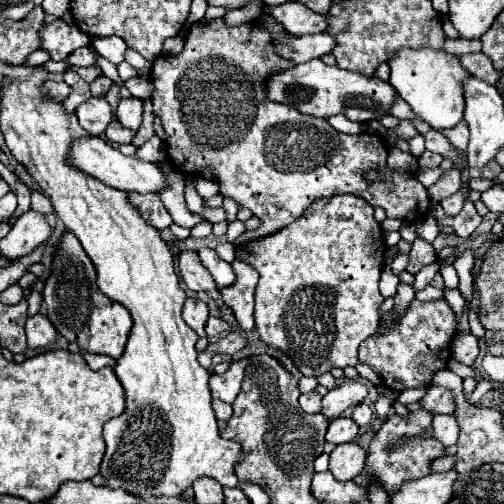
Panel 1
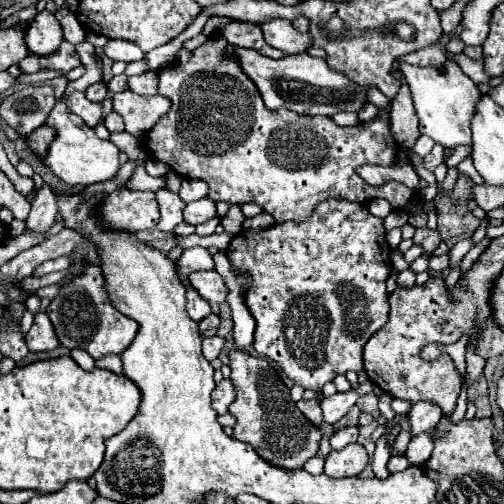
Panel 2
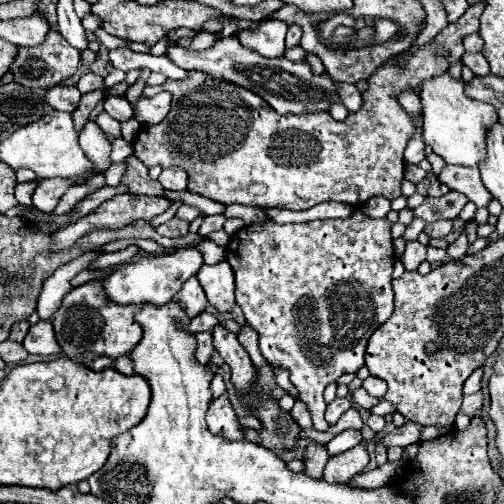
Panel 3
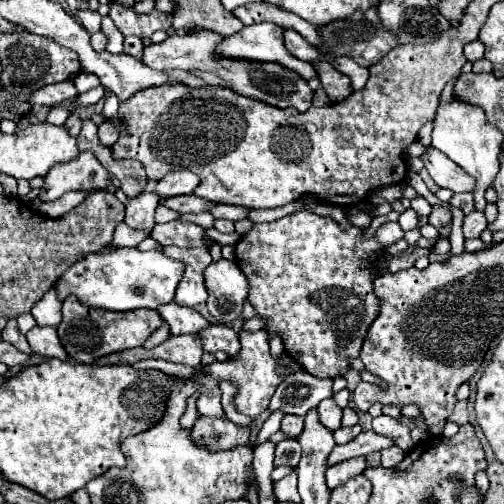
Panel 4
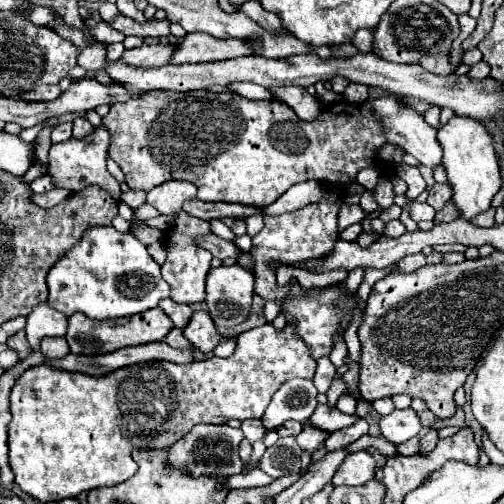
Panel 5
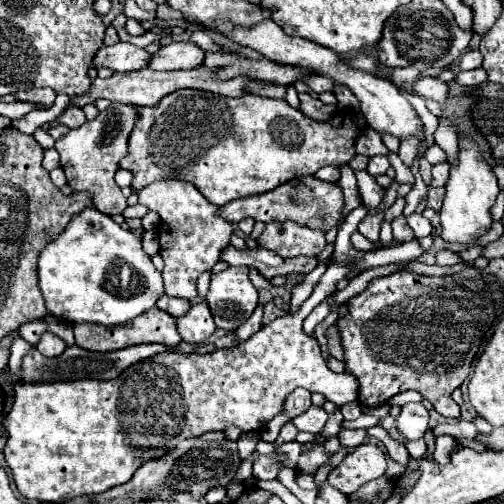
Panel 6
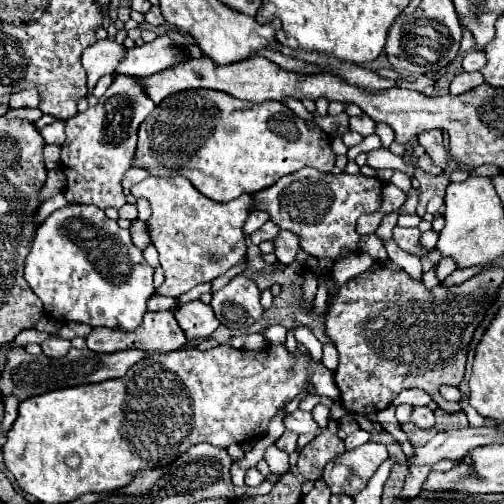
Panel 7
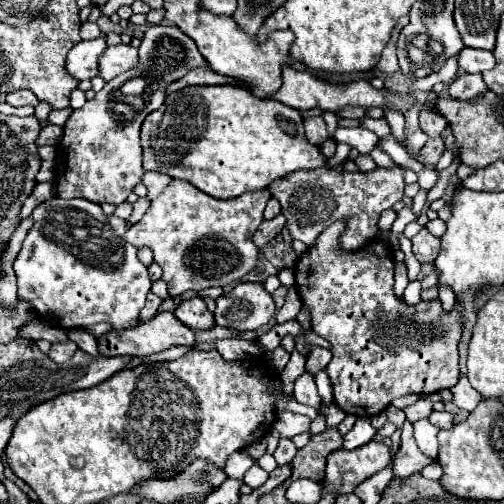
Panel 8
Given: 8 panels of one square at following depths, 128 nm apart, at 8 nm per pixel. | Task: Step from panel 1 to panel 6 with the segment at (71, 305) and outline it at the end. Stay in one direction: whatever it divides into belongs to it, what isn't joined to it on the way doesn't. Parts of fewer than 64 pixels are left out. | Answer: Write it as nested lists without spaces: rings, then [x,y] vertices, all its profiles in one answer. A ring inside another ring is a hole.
[[[150,308],[148,312],[144,312],[140,318],[122,324],[122,326],[102,326],[102,324],[76,324],[74,326],[74,336],[76,336],[76,344],[80,348],[86,350],[98,350],[98,352],[114,352],[114,350],[122,350],[128,346],[136,346],[136,344],[164,344],[168,348],[176,348],[182,338],[176,330],[176,318],[170,316],[168,312],[162,312],[158,308]]]

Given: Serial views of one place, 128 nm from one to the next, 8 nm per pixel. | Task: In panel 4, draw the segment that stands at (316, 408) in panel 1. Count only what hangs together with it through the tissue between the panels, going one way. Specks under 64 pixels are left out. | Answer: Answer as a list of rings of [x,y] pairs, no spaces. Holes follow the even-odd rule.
[[[284,416],[282,418],[282,432],[290,438],[298,438],[304,428],[304,418],[302,416]]]

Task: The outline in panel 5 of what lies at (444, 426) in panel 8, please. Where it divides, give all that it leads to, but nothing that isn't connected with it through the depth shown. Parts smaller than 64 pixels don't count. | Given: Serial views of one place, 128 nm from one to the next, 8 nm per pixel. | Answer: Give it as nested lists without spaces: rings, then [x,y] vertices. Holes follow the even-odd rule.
[[[412,408],[406,410],[394,410],[392,414],[384,416],[380,420],[380,432],[382,438],[390,440],[392,444],[400,444],[410,440],[412,436],[418,436],[418,432],[422,430],[418,412]]]

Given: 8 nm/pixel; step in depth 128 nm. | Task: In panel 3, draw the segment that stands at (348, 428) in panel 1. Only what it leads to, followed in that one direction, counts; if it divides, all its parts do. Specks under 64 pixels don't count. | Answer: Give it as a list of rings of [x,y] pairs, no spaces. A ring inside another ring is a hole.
[[[344,430],[344,432],[336,434],[336,436],[328,442],[328,452],[330,452],[330,456],[342,454],[342,452],[358,446],[360,442],[362,442],[360,430]]]

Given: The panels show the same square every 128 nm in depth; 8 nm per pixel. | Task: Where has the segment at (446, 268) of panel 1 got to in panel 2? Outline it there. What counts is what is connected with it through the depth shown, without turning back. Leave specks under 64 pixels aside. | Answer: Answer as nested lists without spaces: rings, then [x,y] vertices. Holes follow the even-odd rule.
[[[468,236],[468,238],[462,238],[460,242],[456,242],[456,244],[452,246],[452,250],[450,250],[450,268],[456,266],[470,248],[472,248],[472,238],[470,238],[470,236]]]

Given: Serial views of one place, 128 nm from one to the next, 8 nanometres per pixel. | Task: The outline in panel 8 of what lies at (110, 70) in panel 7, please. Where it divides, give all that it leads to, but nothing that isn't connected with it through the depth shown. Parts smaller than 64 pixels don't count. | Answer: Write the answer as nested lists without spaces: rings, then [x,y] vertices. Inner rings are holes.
[[[100,34],[96,40],[78,42],[66,56],[66,72],[76,80],[90,80],[96,76],[96,56],[104,52],[106,40]]]

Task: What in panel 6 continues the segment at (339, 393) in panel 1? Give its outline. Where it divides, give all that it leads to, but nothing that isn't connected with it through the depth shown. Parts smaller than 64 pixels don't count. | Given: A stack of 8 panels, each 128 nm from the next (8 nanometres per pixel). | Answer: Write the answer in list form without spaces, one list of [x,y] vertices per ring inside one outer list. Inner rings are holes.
[[[310,406],[304,414],[292,418],[292,424],[294,424],[298,430],[302,430],[302,432],[312,432],[312,434],[316,434],[316,432],[320,432],[320,430],[324,428],[326,420],[328,420],[328,414],[326,414],[322,408]],[[362,414],[358,420],[344,420],[344,428],[370,428],[370,426],[376,426],[380,418],[376,418],[374,414]]]

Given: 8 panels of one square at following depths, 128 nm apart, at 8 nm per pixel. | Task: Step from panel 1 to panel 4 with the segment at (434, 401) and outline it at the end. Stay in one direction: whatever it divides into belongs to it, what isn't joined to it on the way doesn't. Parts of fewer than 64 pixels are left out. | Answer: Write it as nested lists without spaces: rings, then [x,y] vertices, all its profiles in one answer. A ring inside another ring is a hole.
[[[372,430],[360,432],[360,436],[356,436],[356,440],[348,442],[348,444],[342,444],[342,446],[334,446],[326,464],[334,466],[334,464],[340,464],[344,460],[356,458],[356,456],[366,456],[374,450],[382,450],[382,448],[388,448],[388,446],[392,446],[392,440],[386,438],[386,436],[380,436]]]

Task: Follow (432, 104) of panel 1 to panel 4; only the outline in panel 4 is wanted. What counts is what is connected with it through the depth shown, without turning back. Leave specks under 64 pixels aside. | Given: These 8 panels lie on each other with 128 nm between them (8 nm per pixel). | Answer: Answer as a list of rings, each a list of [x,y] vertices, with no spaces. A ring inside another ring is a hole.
[[[450,102],[446,106],[438,108],[438,114],[434,118],[434,132],[432,132],[432,146],[444,152],[452,162],[456,162],[466,174],[470,174],[476,180],[476,188],[472,192],[476,210],[484,210],[486,206],[486,190],[492,186],[494,178],[500,170],[500,152],[502,152],[502,136],[492,124],[488,124],[484,110],[464,104],[464,102]]]

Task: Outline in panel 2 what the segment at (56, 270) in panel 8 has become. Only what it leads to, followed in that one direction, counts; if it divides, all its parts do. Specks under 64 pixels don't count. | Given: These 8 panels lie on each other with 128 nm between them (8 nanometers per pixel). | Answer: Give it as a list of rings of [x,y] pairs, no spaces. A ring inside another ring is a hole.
[[[188,248],[176,262],[176,274],[182,280],[186,280],[186,276],[190,276],[196,270],[212,270],[212,268],[214,260],[206,248]]]

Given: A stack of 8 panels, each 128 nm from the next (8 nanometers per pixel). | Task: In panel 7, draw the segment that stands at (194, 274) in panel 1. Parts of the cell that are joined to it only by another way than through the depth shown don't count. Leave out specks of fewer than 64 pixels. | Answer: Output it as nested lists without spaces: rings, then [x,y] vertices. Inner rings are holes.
[[[234,276],[222,290],[214,292],[210,306],[220,324],[232,330],[250,328],[266,314],[260,304],[258,286],[246,276]]]

